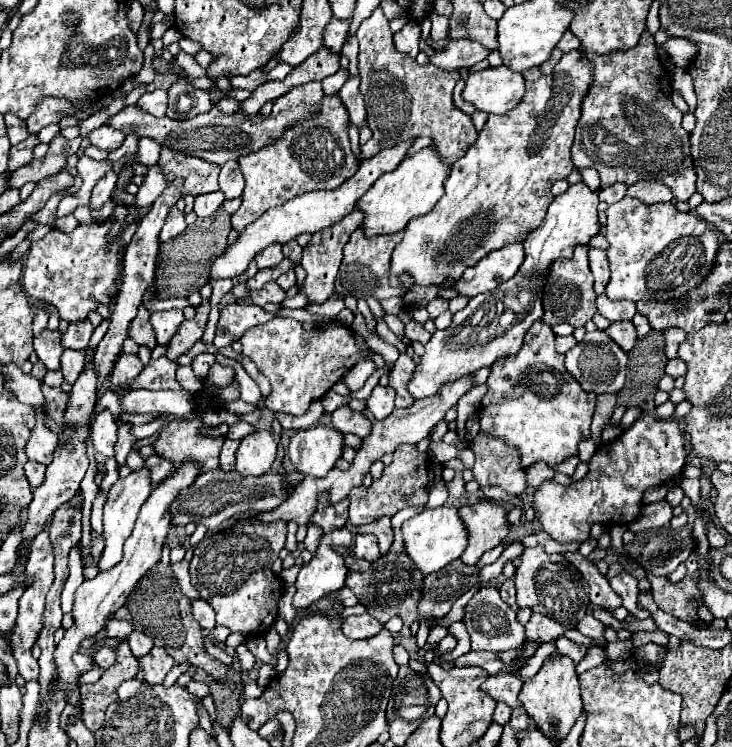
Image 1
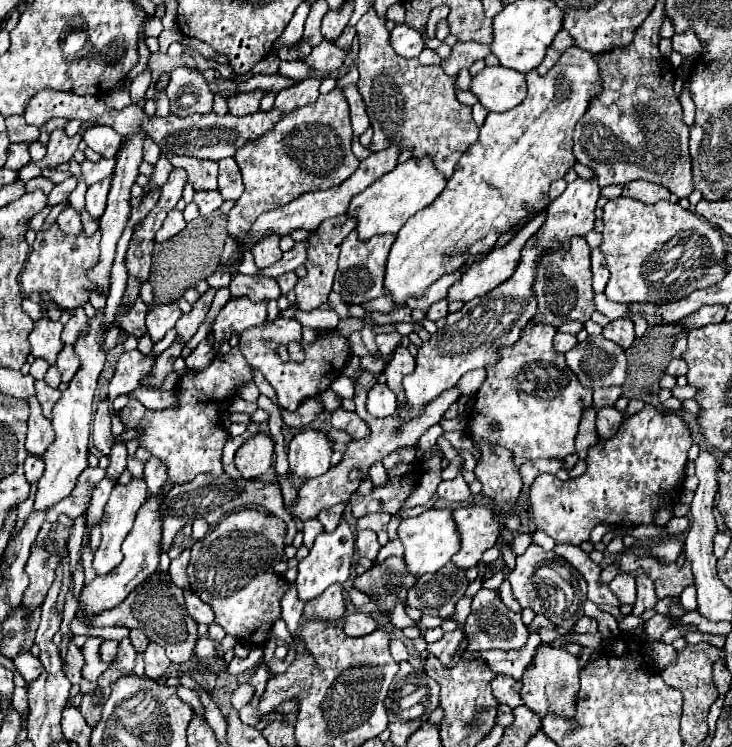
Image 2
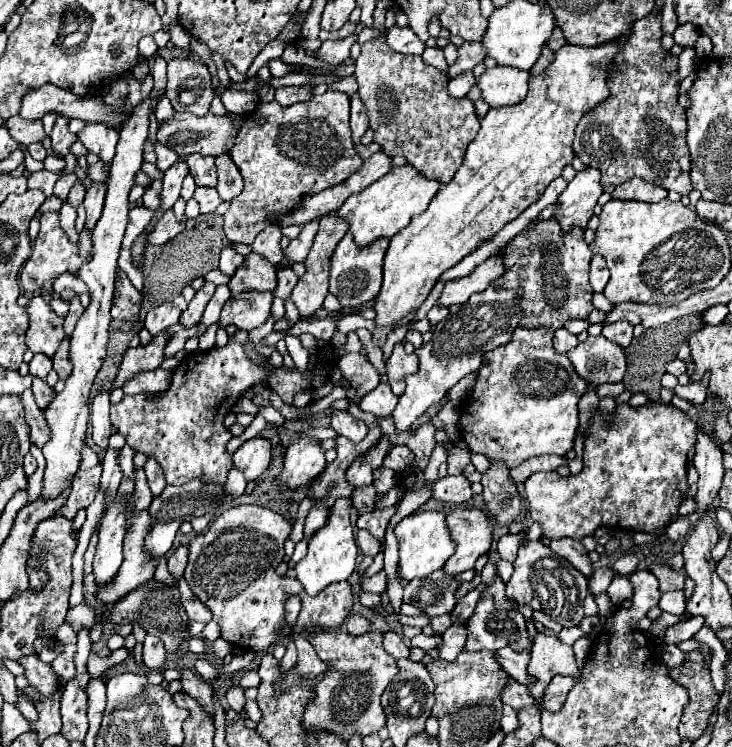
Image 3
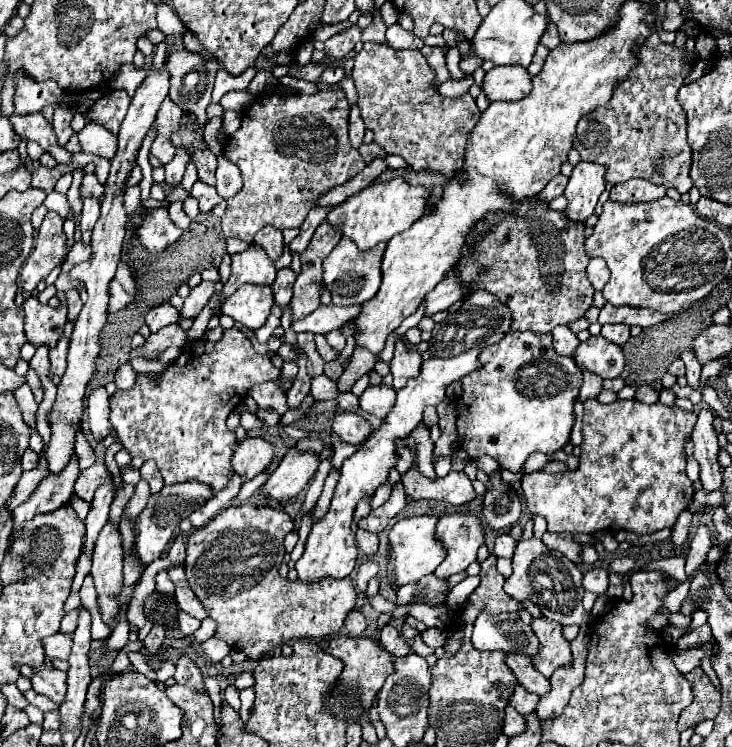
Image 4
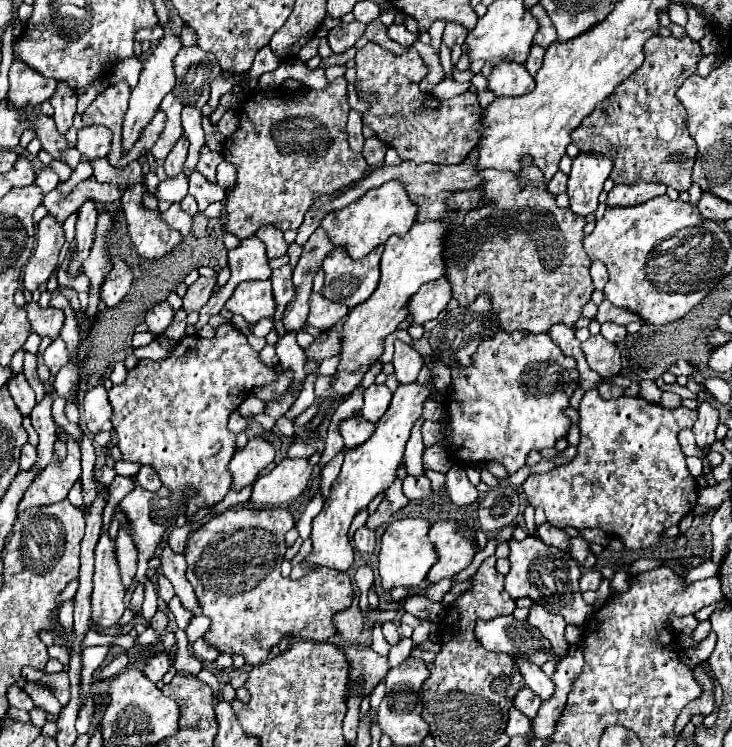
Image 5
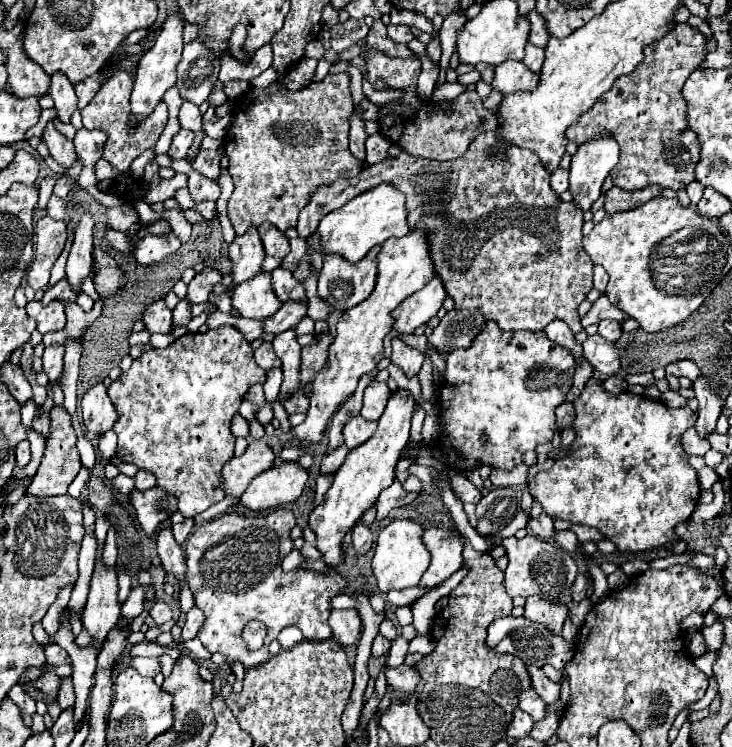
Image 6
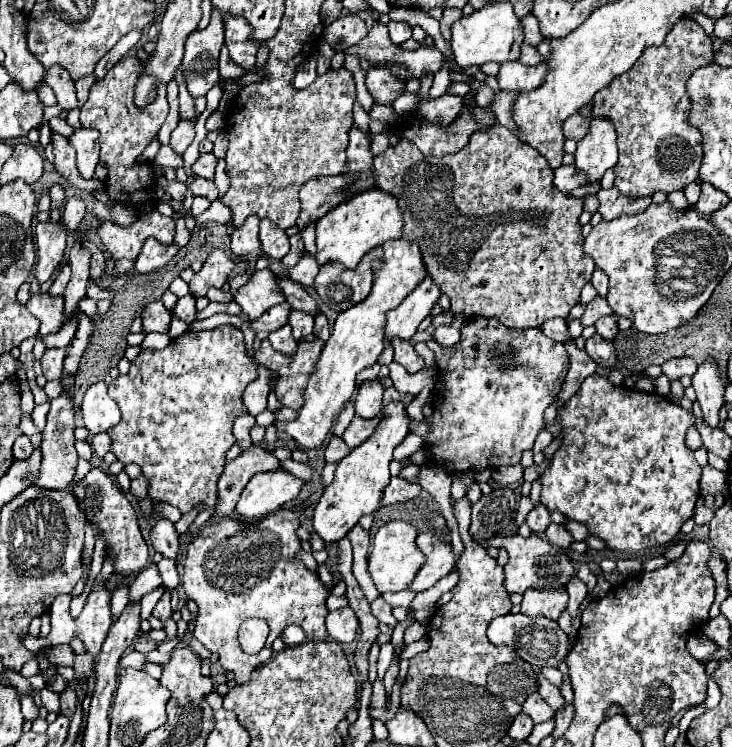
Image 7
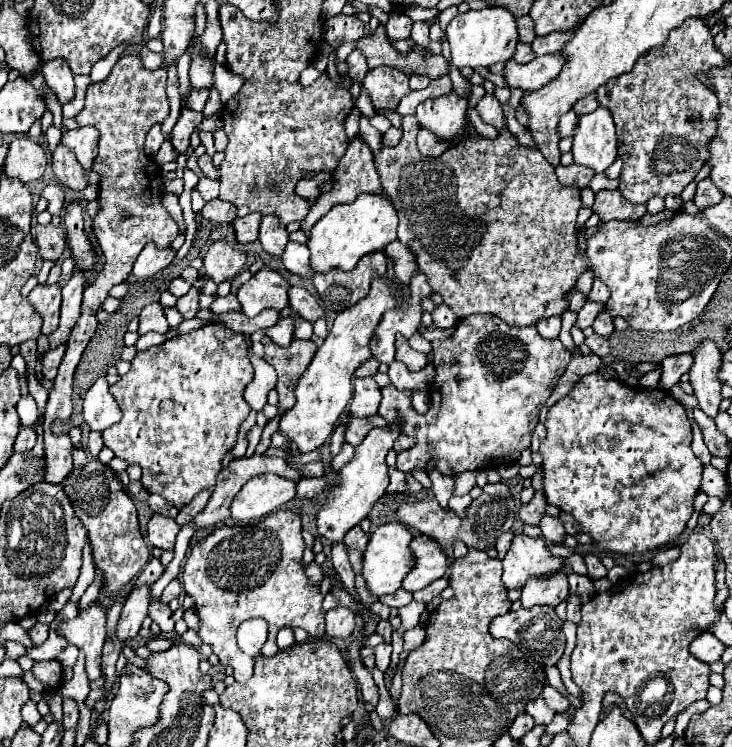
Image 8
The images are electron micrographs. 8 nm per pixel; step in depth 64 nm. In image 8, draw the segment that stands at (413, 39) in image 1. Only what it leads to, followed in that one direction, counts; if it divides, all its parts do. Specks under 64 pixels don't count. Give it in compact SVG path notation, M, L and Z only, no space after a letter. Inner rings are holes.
M394 8L386 22L388 38L406 40L406 38L410 38L410 30L412 30L412 20L408 18L408 14L404 14L400 8Z

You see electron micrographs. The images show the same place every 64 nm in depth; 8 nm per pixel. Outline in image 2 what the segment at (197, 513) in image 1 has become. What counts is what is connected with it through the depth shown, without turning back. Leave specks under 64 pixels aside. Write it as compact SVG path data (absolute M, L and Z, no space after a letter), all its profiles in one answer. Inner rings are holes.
M196 476L196 480L192 480L188 484L174 486L164 496L164 502L162 502L162 508L160 508L160 514L162 514L160 550L168 552L176 532L182 530L184 524L190 524L194 518L204 518L204 520L208 520L208 524L214 526L216 522L220 522L220 518L226 512L240 510L240 508L246 508L250 504L264 506L268 512L278 514L280 500L282 500L282 494L280 494L280 486L276 486L276 484L262 484L262 482L256 482L256 480L238 480L238 482L234 482L228 476L218 476L218 478L214 478L214 476Z

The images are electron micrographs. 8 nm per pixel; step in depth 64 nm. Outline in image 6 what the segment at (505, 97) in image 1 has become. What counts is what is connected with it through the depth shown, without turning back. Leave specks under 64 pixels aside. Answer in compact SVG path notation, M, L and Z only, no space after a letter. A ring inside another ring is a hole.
M506 60L494 68L494 82L492 88L500 90L502 94L512 94L518 90L534 90L540 82L540 74L526 68L522 62Z

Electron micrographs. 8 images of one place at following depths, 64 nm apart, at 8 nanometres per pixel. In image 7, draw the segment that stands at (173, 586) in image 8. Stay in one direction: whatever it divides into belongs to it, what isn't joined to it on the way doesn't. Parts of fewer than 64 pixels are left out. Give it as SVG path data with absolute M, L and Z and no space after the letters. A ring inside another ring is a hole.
M166 590L164 592L164 596L160 598L160 602L156 604L156 608L154 608L154 616L156 618L168 618L168 616L172 616L172 608L170 608L170 598L172 598L172 590Z

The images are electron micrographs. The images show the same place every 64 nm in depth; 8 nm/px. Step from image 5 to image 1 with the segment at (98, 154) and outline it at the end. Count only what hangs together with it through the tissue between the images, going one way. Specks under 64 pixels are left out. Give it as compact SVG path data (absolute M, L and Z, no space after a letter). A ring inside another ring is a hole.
M106 124L100 126L100 128L96 128L96 130L92 130L88 134L90 144L96 146L96 148L100 148L100 150L106 150L106 152L112 152L112 150L120 148L122 142L124 142L124 138L126 138L124 134L120 134L118 130L114 130L114 128L106 126Z

